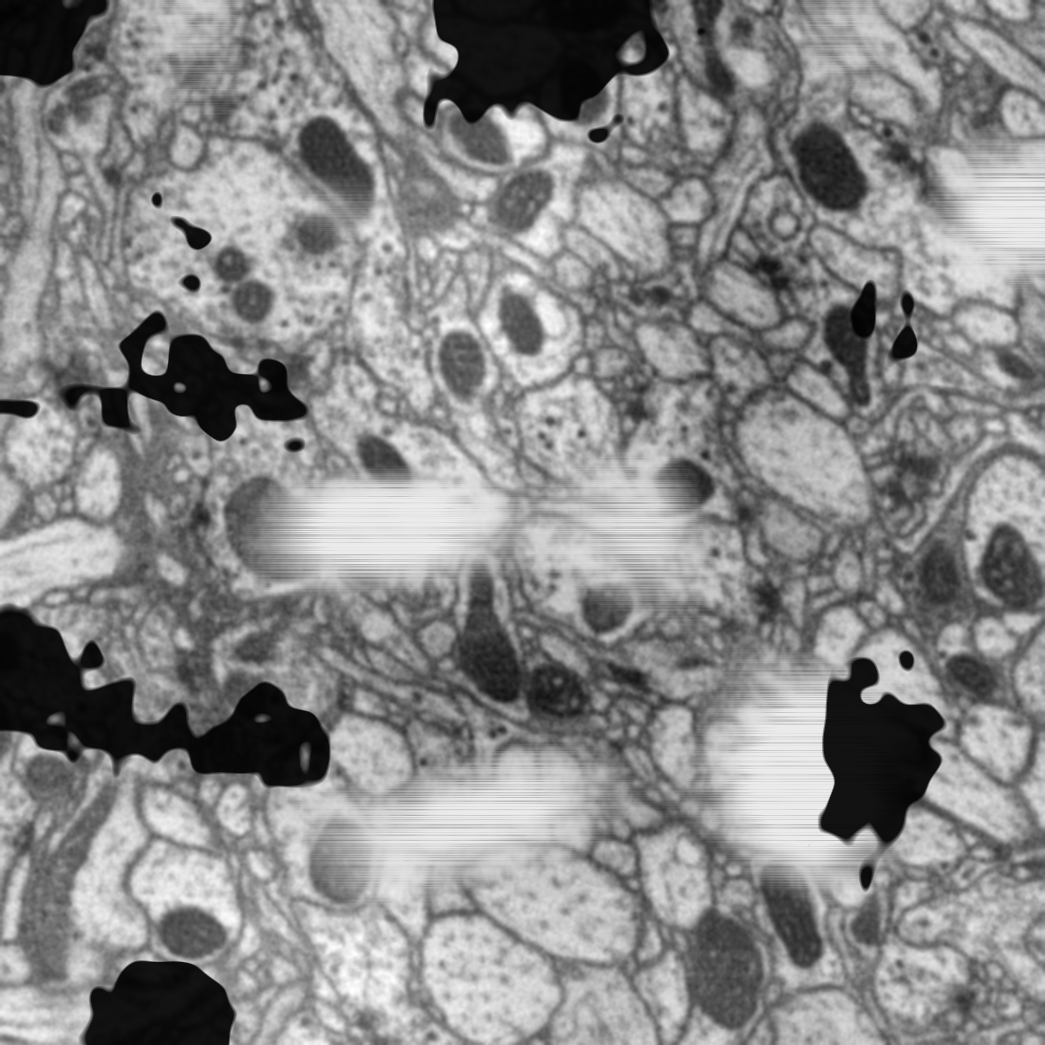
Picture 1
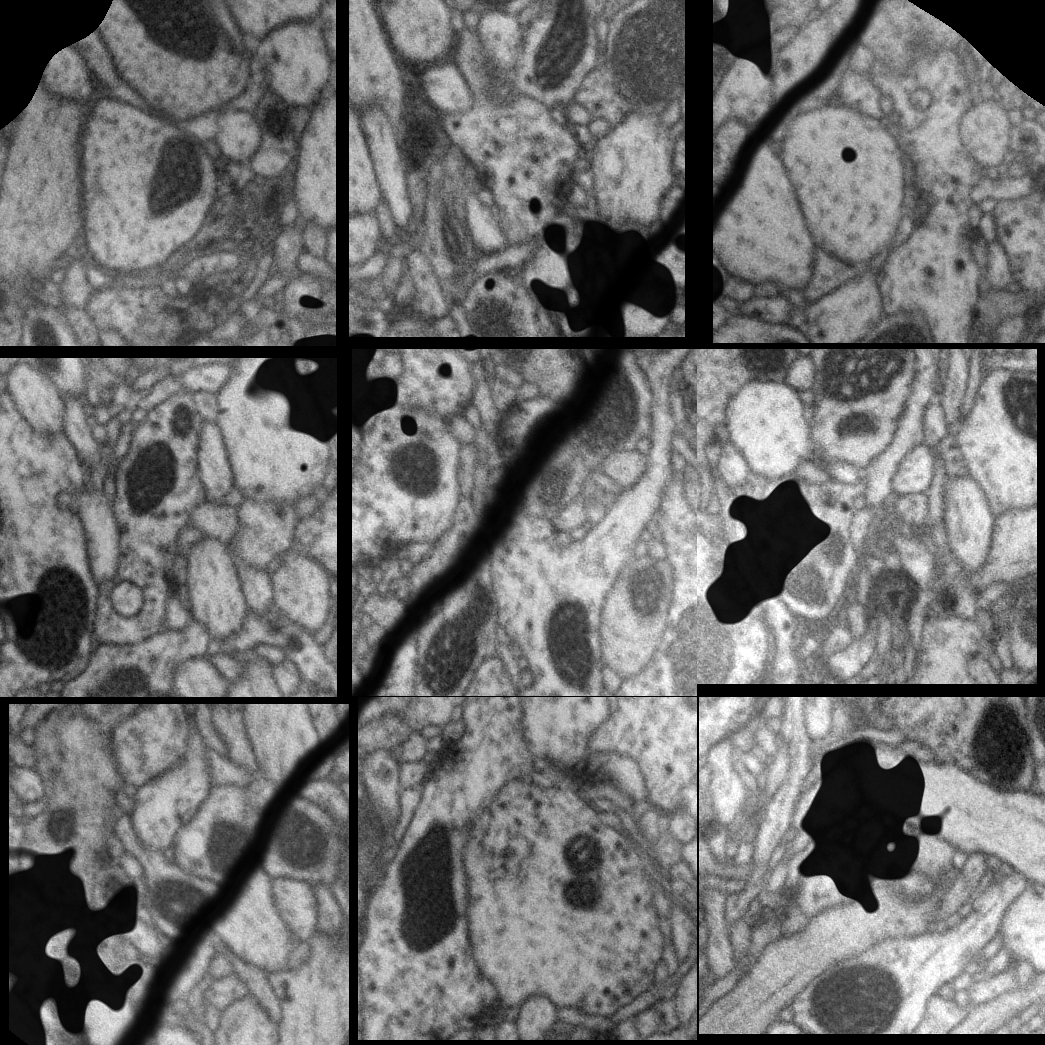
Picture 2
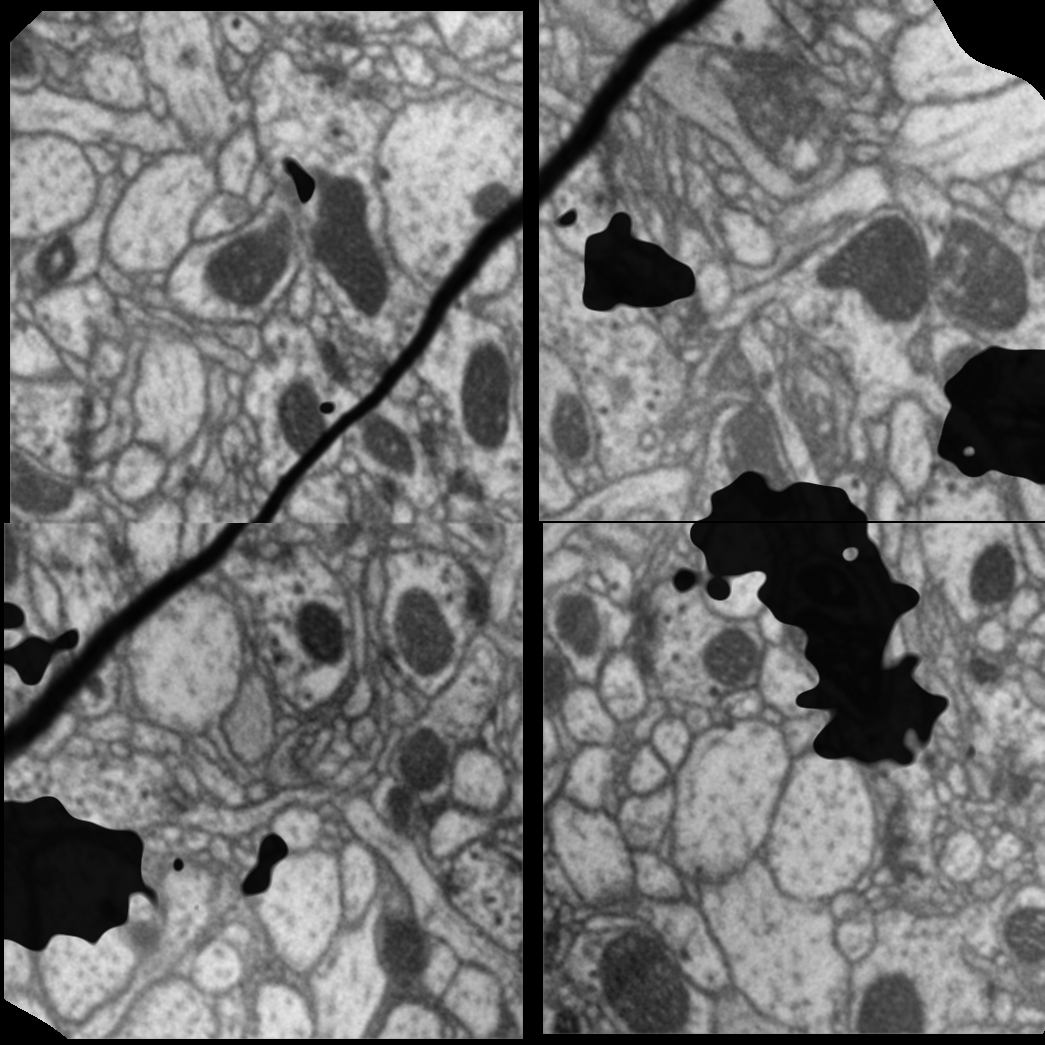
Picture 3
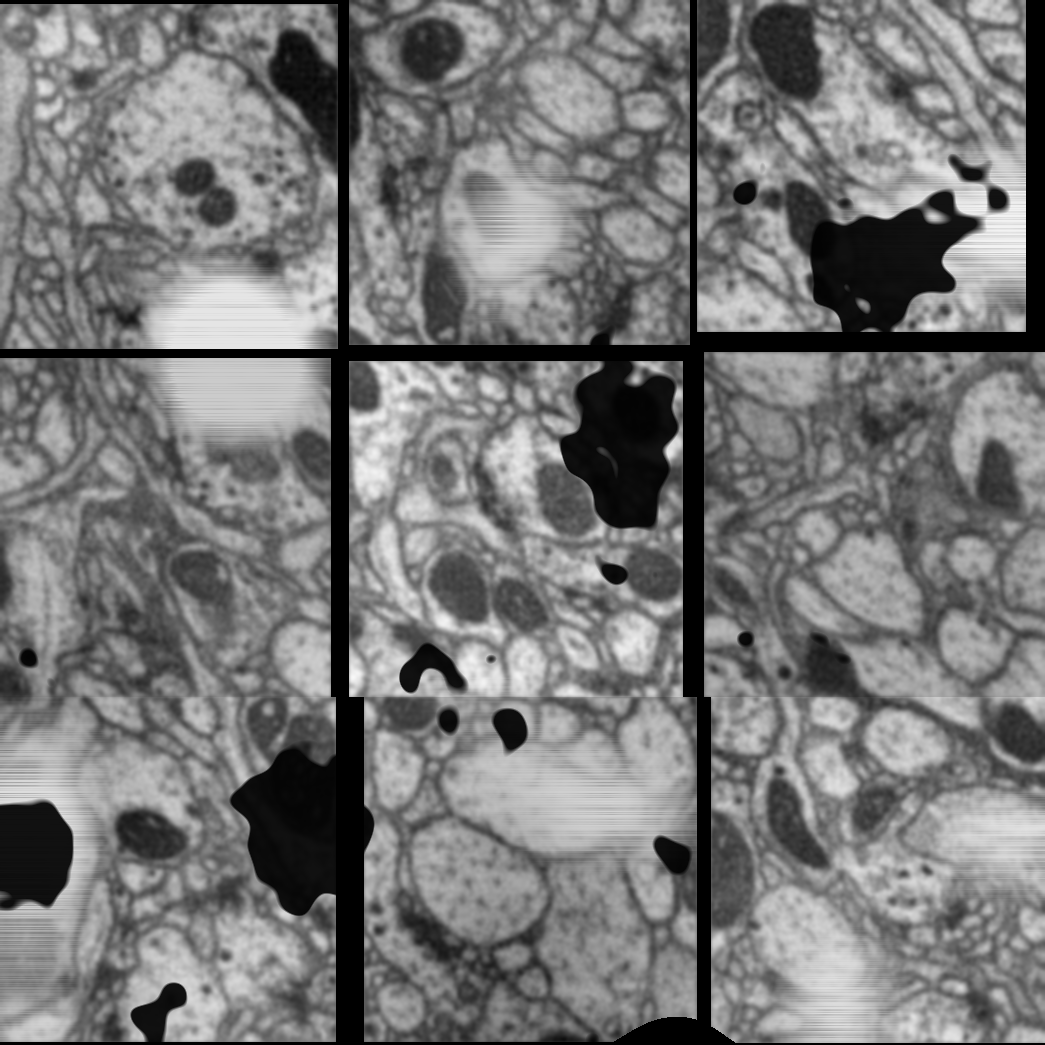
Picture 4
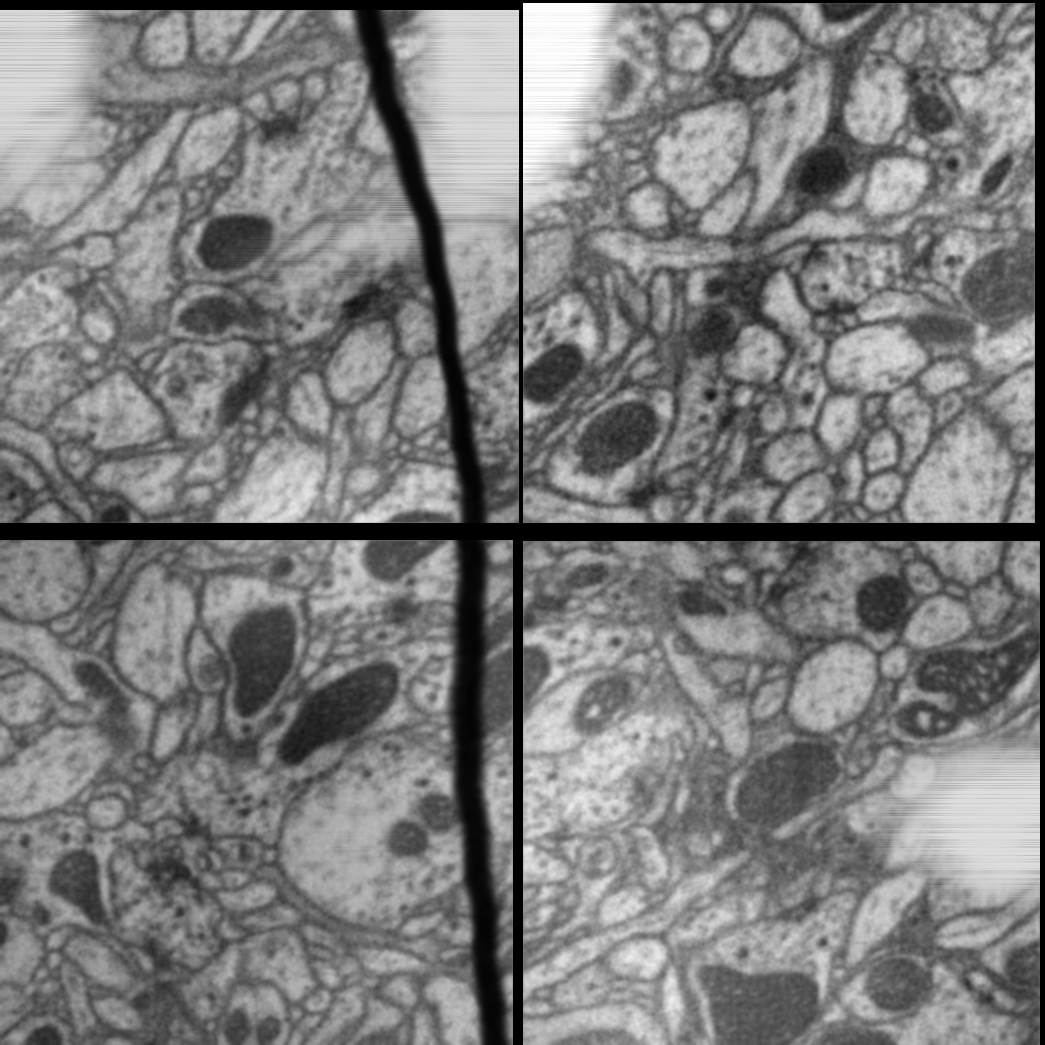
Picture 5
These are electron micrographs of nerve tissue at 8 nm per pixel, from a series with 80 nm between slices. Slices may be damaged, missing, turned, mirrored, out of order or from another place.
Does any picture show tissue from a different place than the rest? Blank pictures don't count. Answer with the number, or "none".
none

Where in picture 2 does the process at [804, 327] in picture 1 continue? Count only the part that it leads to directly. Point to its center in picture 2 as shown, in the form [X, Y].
[220, 522]

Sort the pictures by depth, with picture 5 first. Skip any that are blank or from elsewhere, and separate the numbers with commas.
5, 3, 4, 2, 1

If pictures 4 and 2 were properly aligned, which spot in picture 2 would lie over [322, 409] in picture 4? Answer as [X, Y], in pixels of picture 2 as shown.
[611, 632]

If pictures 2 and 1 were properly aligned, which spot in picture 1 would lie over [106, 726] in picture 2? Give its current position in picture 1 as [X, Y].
[733, 97]

